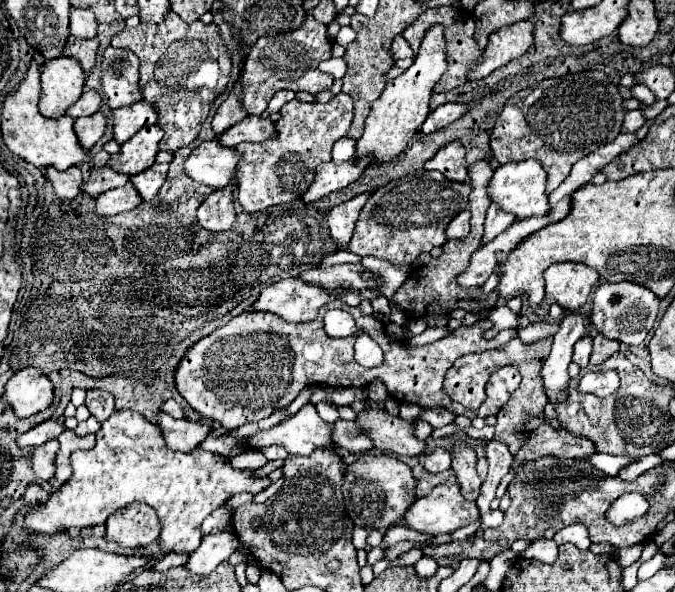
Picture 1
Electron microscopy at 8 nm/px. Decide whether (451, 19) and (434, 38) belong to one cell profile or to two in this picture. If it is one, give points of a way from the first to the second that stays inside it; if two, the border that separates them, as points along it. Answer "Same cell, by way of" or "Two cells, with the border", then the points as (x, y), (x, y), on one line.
Two cells, with the border (415, 54), (418, 52), (424, 33), (431, 26), (442, 24), (445, 27), (445, 40), (447, 41), (448, 68), (444, 77), (435, 84), (434, 93)

